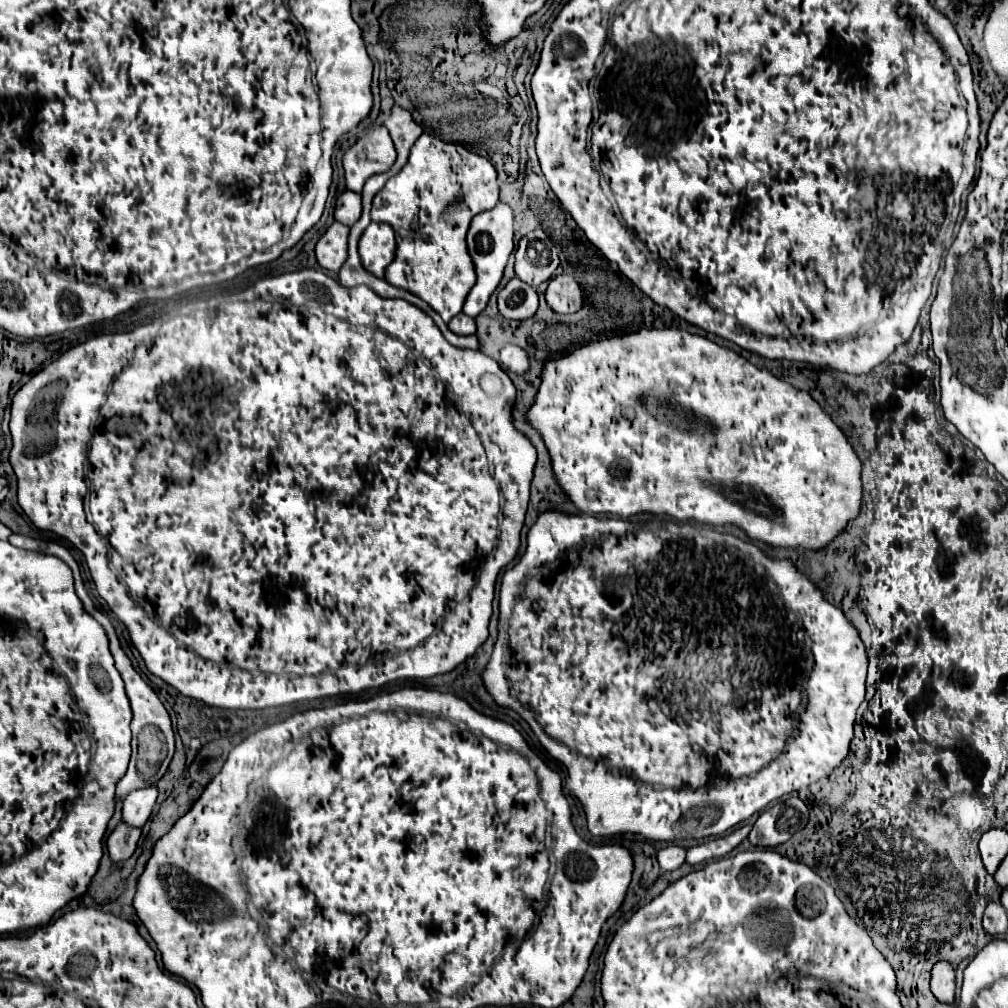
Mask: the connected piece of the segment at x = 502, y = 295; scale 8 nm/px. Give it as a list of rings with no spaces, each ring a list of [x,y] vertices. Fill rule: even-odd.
[[[518,277],[510,279],[506,283],[506,287],[498,293],[498,311],[506,317],[506,319],[516,319],[516,321],[524,321],[528,317],[532,317],[538,309],[538,295],[536,291],[520,281]]]

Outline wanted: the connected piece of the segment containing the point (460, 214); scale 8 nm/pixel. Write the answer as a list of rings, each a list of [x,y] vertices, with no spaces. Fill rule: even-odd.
[[[422,133],[412,145],[410,159],[404,169],[394,175],[372,199],[372,221],[388,223],[394,229],[398,245],[396,259],[386,269],[386,281],[400,289],[412,291],[430,303],[430,307],[444,319],[444,323],[462,311],[466,295],[476,283],[474,261],[466,247],[466,231],[474,215],[488,211],[498,203],[496,177],[496,169],[488,159],[466,151],[458,143],[446,143],[428,133]]]

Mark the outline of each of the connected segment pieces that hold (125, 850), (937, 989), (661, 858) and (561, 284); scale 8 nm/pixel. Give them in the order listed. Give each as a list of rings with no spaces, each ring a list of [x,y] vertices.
[[[120,823],[114,829],[114,833],[108,837],[108,841],[106,841],[106,847],[108,847],[112,863],[120,863],[120,861],[130,859],[134,849],[136,849],[138,839],[140,839],[140,829]]]
[[[940,961],[932,969],[932,993],[938,1001],[952,1005],[956,991],[956,975],[950,963]]]
[[[664,847],[656,853],[656,859],[658,859],[658,865],[662,871],[674,871],[678,869],[682,863],[684,863],[684,857],[686,857],[686,849],[684,847]]]
[[[562,273],[556,275],[546,289],[546,303],[554,313],[560,315],[572,315],[582,309],[582,291],[580,285],[574,281],[574,277]]]

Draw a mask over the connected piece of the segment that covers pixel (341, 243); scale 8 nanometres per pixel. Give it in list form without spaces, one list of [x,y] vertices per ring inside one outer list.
[[[332,223],[316,243],[316,261],[328,271],[338,271],[348,257],[348,231],[342,223]]]

